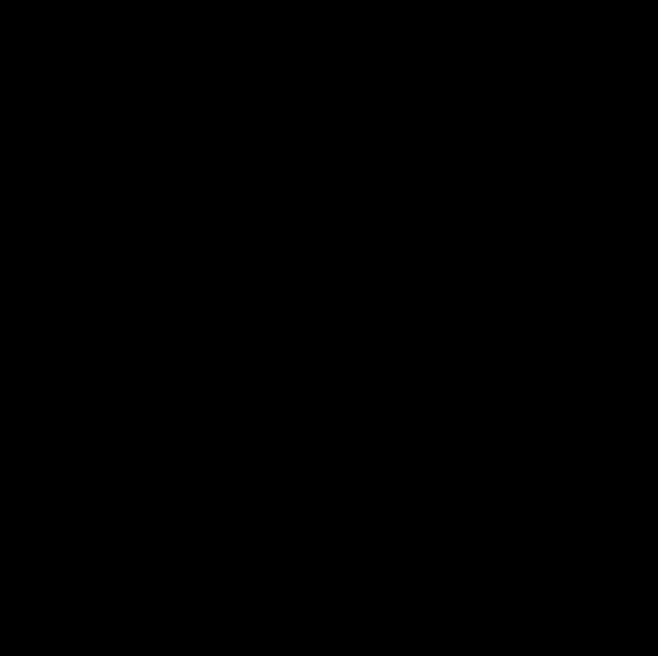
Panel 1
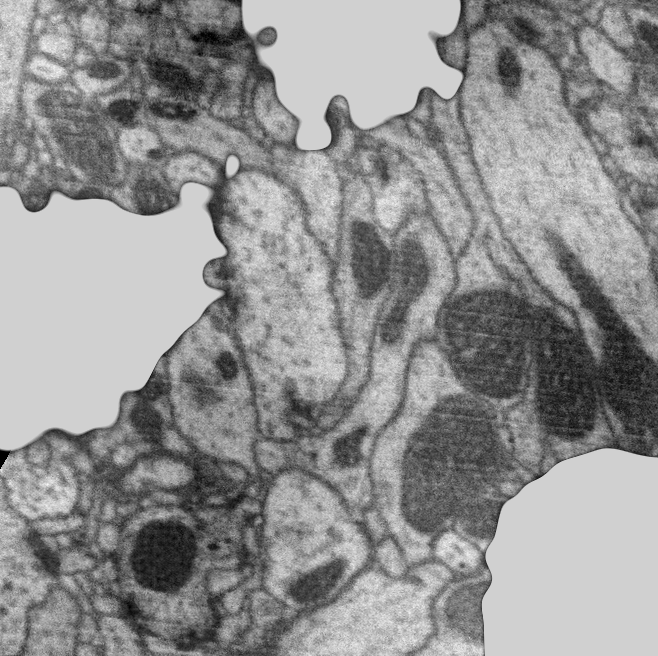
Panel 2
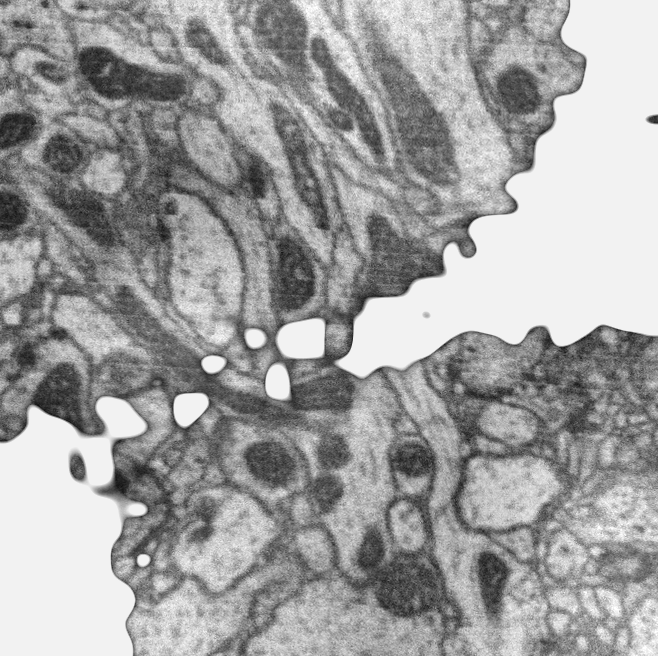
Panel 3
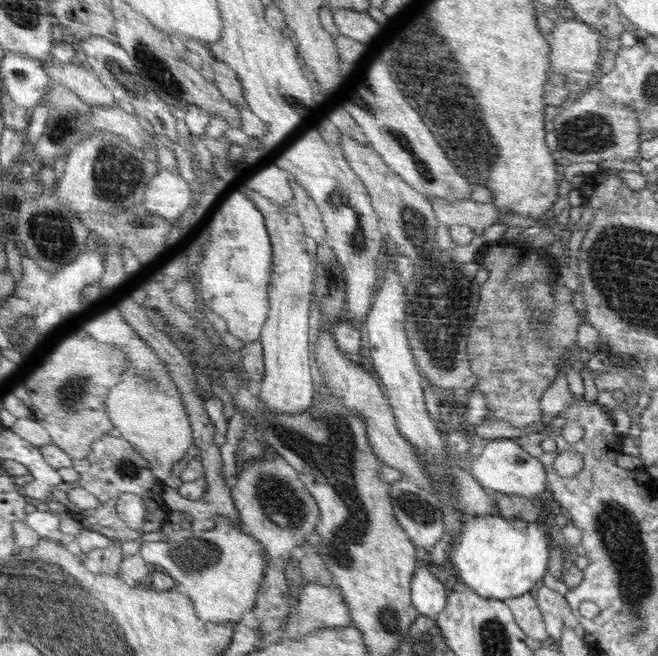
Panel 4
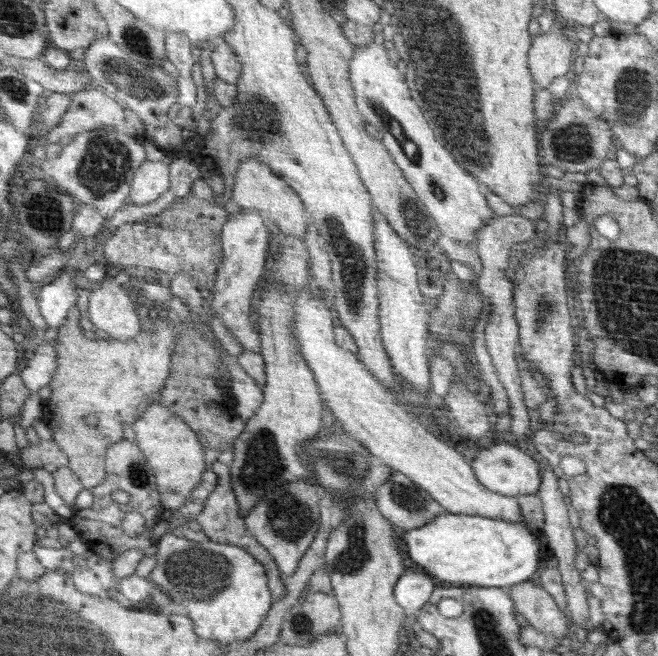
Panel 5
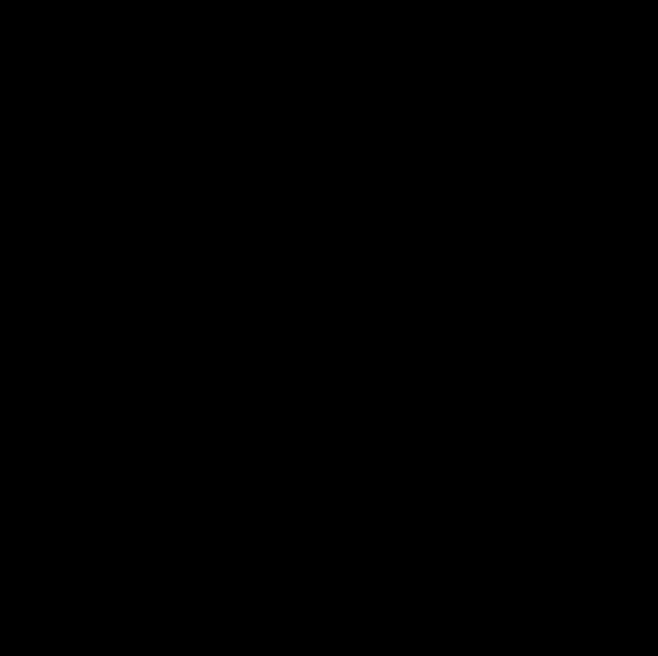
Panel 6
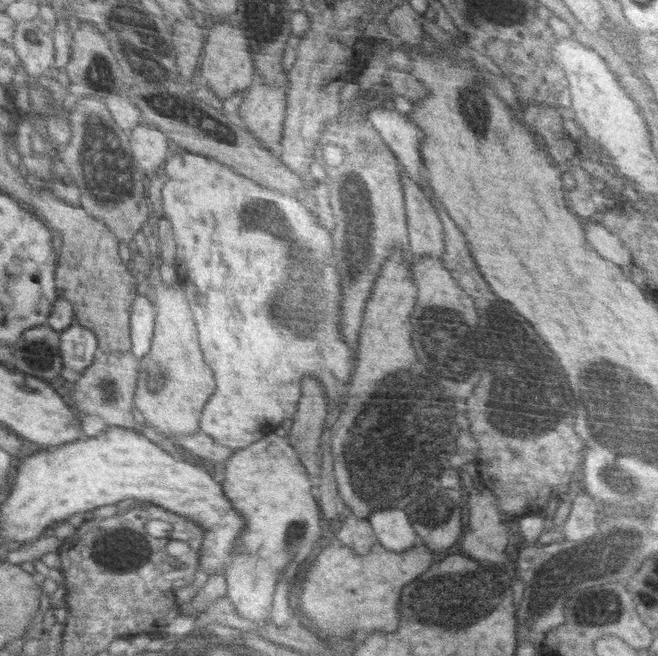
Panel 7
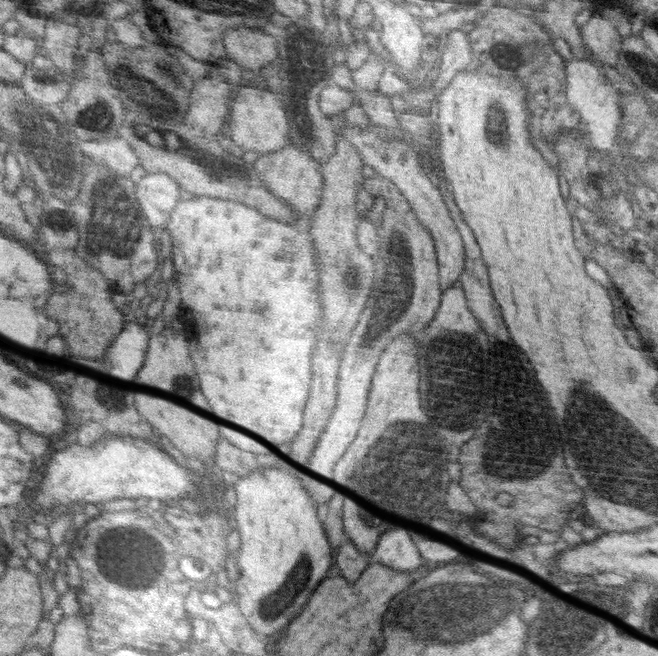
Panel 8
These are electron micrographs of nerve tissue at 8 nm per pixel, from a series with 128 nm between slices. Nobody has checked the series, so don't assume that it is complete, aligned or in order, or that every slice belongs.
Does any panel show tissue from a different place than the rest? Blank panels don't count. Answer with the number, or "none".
none

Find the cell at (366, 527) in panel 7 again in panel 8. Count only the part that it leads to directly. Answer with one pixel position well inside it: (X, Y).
(350, 561)

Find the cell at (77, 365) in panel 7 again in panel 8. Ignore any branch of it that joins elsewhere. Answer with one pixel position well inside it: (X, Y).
(125, 358)

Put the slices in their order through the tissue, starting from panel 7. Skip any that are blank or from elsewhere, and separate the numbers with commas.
7, 8, 2, 3, 4, 5

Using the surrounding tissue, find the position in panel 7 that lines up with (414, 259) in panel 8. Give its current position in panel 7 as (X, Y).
(374, 218)

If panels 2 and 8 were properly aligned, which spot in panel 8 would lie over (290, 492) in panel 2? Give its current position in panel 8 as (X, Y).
(257, 502)

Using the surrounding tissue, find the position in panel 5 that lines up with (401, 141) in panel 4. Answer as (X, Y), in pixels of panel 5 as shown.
(418, 156)

